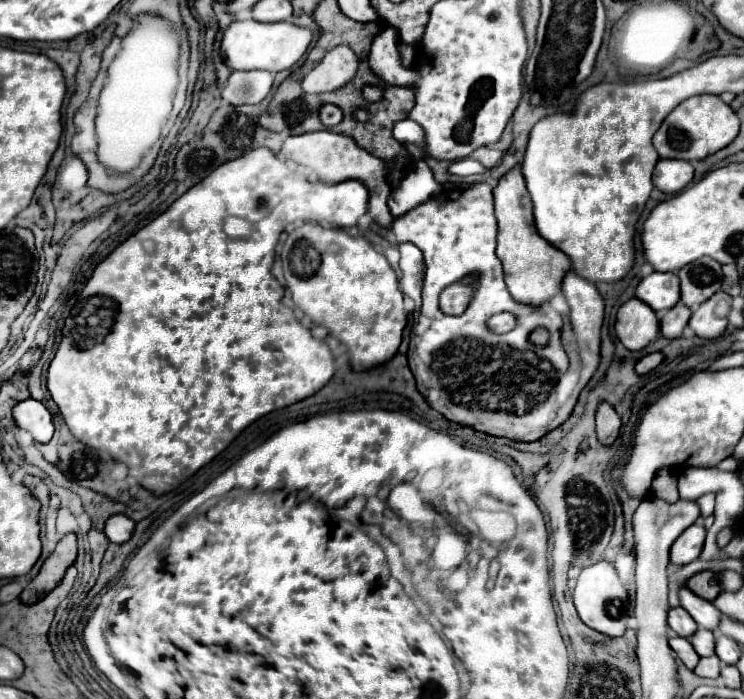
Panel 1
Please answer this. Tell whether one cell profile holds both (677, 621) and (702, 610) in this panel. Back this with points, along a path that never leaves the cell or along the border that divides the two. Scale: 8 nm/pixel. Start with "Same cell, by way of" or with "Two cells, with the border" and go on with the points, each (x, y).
Two cells, with the border (681, 606), (683, 606), (685, 608), (685, 611), (689, 613), (689, 615), (691, 615), (691, 617), (693, 617), (693, 619), (697, 622), (698, 628)

